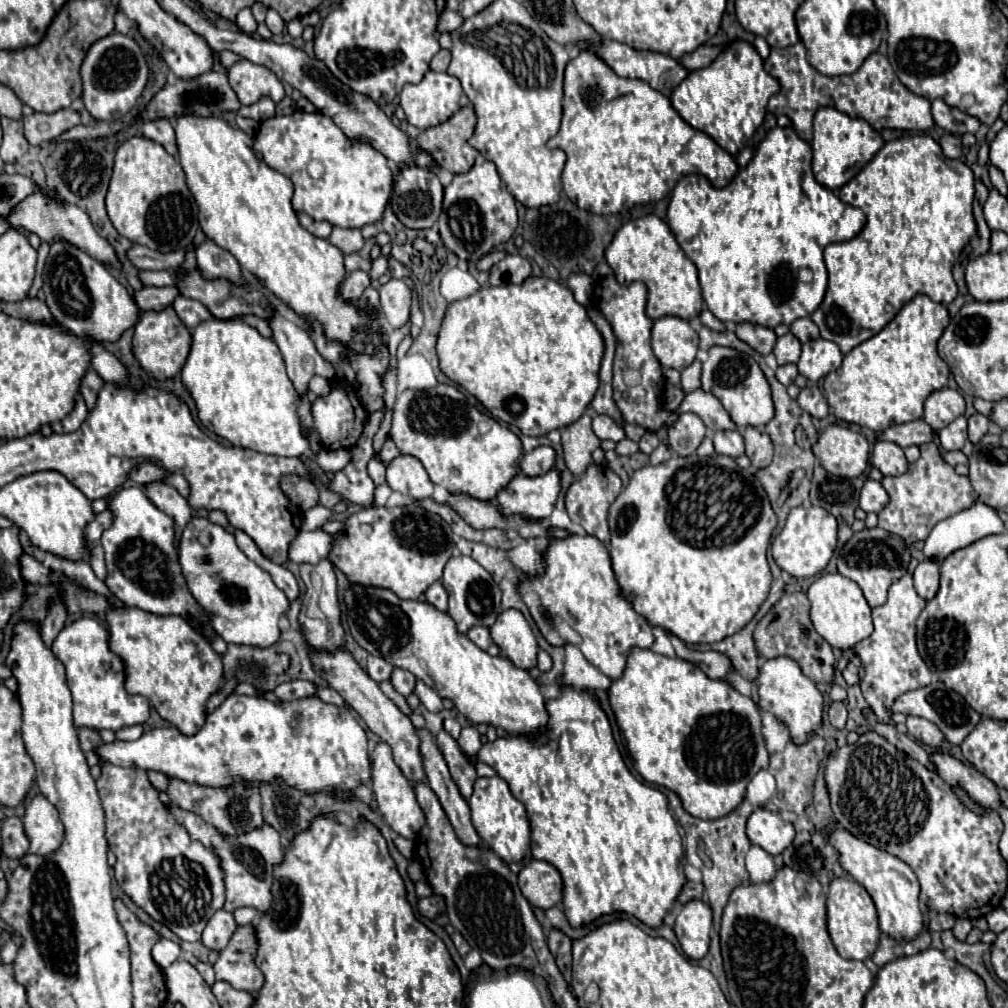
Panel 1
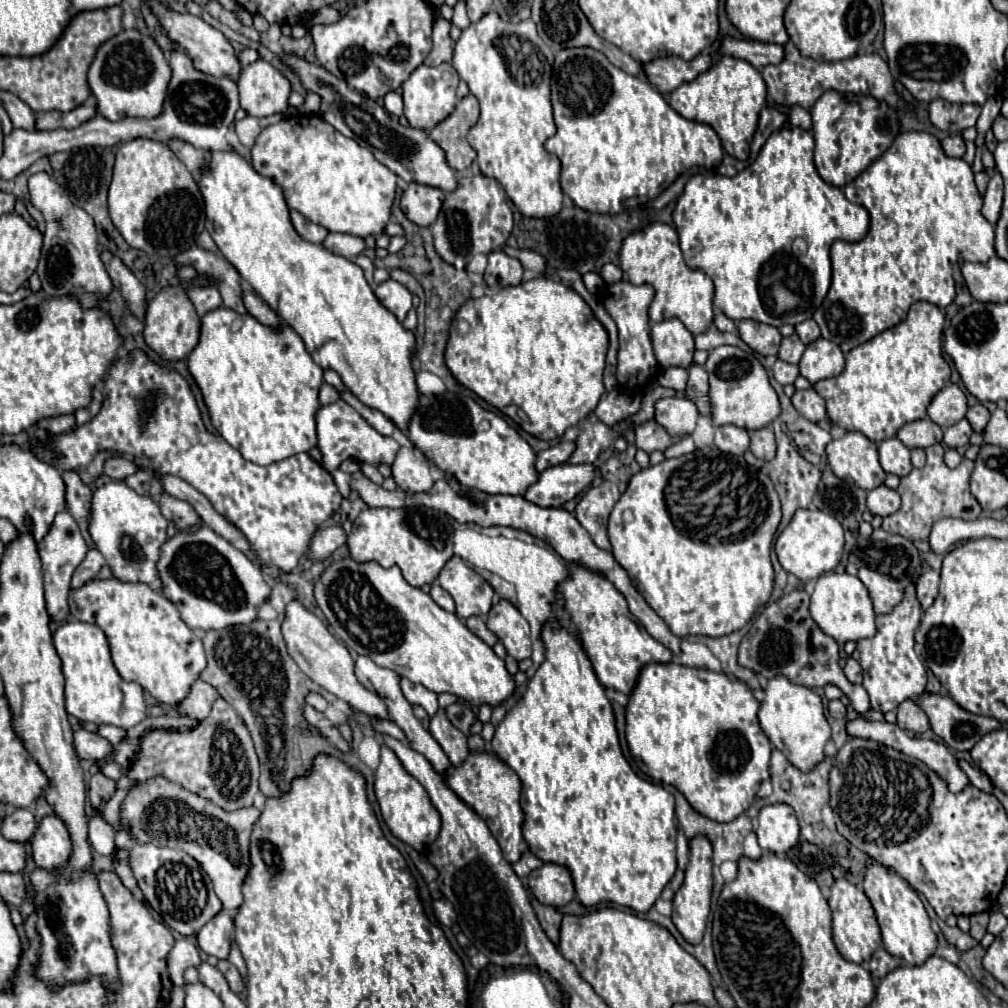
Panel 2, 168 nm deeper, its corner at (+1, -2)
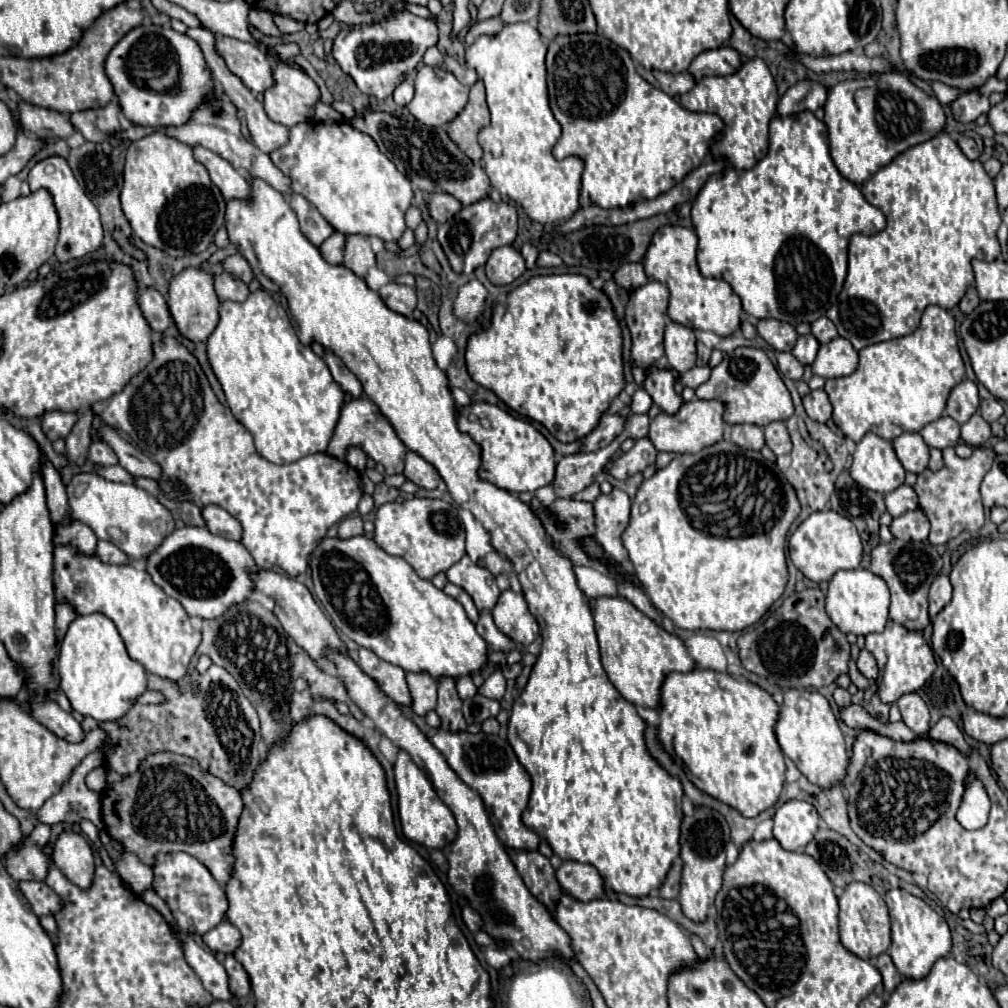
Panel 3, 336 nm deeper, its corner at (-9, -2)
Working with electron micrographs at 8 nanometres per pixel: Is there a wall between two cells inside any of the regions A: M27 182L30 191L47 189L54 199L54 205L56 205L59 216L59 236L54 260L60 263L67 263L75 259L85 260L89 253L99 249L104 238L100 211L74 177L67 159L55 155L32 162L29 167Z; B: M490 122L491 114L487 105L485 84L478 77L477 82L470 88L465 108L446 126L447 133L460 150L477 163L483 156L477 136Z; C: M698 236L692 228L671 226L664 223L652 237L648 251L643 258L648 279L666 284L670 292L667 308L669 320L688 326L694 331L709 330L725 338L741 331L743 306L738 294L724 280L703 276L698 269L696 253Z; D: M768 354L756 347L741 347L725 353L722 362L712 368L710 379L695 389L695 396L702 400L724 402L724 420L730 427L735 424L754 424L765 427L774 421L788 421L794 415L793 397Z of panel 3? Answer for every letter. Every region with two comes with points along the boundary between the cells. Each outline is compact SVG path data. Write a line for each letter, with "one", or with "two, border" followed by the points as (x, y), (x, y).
A: one
B: one
C: one
D: one

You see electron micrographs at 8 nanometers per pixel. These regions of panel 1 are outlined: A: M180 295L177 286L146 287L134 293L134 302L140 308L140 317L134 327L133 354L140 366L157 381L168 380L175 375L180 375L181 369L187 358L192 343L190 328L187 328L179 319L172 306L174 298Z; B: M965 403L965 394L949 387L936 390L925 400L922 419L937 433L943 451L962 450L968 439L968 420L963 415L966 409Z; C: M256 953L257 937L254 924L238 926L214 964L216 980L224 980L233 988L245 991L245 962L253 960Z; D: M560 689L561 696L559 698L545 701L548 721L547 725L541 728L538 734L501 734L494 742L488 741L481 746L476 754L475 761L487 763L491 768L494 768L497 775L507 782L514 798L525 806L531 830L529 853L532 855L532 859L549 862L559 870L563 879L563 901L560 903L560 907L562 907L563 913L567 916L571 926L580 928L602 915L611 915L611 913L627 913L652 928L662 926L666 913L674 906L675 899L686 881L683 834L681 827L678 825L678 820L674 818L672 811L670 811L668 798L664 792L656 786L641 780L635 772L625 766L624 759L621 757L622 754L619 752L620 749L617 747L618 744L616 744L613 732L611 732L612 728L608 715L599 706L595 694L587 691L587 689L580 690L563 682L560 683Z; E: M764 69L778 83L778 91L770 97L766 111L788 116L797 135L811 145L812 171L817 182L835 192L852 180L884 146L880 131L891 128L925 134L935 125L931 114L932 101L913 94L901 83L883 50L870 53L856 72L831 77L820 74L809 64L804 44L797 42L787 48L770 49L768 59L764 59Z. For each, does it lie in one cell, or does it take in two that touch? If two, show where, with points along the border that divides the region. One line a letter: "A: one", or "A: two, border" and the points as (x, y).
A: two, border (171, 305), (160, 309), (147, 309), (141, 312)
B: two, border (962, 415), (958, 415), (935, 432)
C: one
D: one
E: two, border (879, 131), (862, 117), (853, 117), (836, 107), (823, 105), (813, 114), (811, 142)

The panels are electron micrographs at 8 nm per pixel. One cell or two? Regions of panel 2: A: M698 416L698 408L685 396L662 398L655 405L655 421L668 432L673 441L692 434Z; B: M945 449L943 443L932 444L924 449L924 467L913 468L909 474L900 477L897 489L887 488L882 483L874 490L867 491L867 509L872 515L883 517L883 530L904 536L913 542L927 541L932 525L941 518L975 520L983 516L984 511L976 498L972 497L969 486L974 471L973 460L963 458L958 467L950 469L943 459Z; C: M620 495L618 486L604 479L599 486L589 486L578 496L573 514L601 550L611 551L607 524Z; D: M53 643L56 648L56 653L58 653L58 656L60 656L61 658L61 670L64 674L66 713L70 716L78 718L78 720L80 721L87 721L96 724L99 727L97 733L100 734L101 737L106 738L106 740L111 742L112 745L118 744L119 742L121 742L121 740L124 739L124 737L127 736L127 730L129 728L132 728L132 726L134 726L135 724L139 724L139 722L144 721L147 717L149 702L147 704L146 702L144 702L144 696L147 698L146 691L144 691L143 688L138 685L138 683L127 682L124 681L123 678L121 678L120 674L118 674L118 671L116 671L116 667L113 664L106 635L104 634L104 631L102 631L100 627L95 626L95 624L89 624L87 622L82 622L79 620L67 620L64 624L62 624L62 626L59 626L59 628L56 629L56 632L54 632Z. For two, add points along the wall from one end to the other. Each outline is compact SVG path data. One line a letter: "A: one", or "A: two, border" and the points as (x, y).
A: one
B: two, border (897, 489), (900, 505), (883, 517)
C: one
D: two, border (98, 726), (106, 724), (118, 725), (126, 731)

